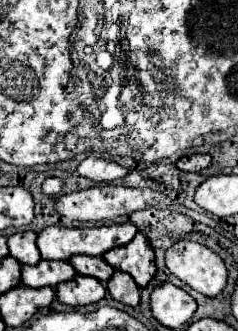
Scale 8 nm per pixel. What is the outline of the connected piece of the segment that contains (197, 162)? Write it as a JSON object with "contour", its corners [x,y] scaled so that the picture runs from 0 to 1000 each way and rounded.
{"contour":[[[798,468],[798,474],[765,474],[739,498],[748,498],[748,511],[765,511],[765,517],[832,523],[832,517],[882,505],[882,492],[891,492],[891,474],[882,474],[882,468]]]}

